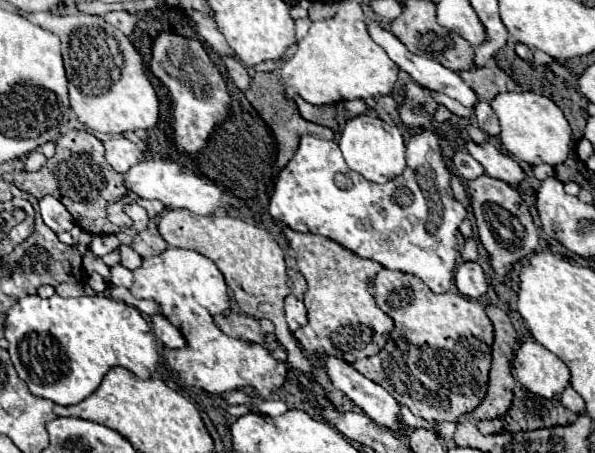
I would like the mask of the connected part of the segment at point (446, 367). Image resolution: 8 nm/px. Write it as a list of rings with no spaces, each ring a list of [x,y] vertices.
[[[381,268],[375,276],[375,302],[387,316],[393,318],[395,330],[381,352],[357,360],[353,366],[369,380],[383,386],[399,404],[405,404],[415,416],[421,416],[427,422],[455,422],[461,416],[471,414],[485,398],[489,382],[493,324],[485,314],[485,306],[453,292],[435,294],[429,286],[425,286],[425,282],[421,282],[421,278],[389,268]]]

